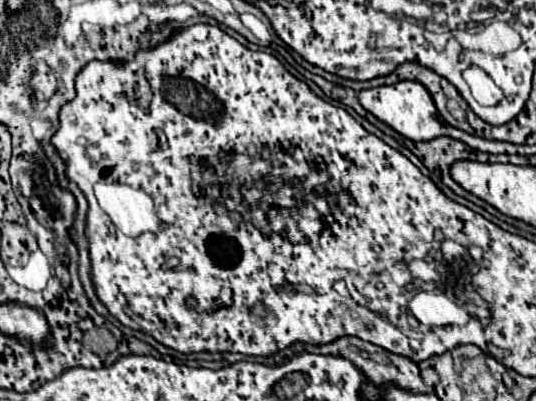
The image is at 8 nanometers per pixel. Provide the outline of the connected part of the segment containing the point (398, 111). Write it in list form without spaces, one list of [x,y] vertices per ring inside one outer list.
[[[400,80],[396,84],[390,84],[390,86],[376,86],[376,88],[368,88],[368,90],[362,90],[358,94],[360,98],[360,104],[370,112],[374,114],[378,120],[386,122],[390,128],[394,128],[398,134],[418,142],[418,140],[432,140],[436,136],[450,136],[450,138],[456,138],[456,140],[462,140],[464,144],[468,144],[470,148],[474,150],[480,150],[480,152],[488,152],[488,140],[484,138],[478,138],[478,136],[472,136],[464,130],[458,130],[450,124],[446,124],[440,114],[438,114],[438,108],[428,92],[428,88],[424,88],[424,84],[416,82],[416,80]]]

